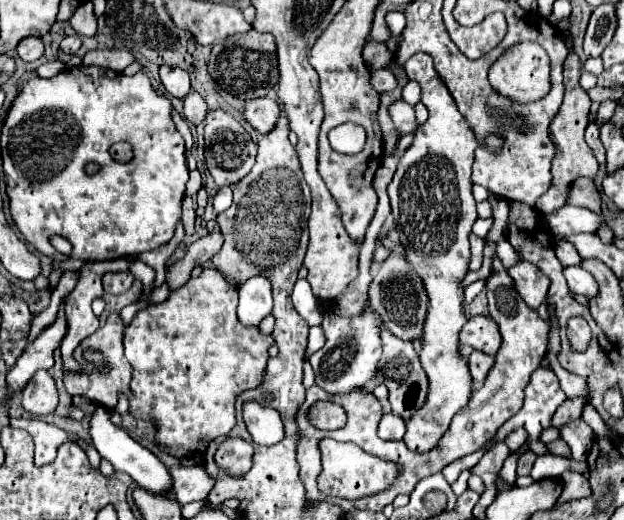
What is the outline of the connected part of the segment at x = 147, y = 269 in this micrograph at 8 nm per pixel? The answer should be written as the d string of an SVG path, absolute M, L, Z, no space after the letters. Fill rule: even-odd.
M136 259L134 263L130 263L128 271L130 271L136 279L140 279L140 281L144 283L144 295L148 295L148 293L153 290L155 271L150 267L150 265L146 265L144 261Z

